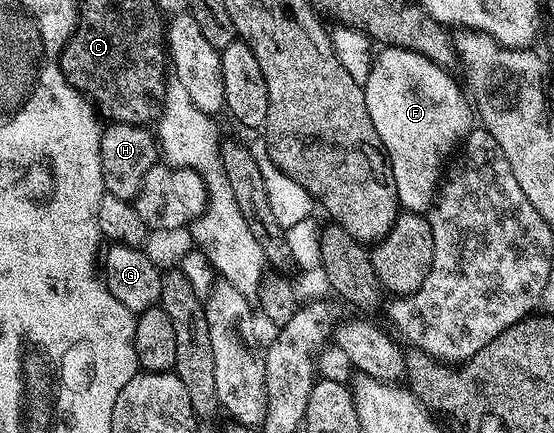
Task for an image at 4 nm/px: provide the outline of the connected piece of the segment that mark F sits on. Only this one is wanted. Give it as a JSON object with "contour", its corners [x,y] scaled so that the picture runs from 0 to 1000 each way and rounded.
{"contour":[[[690,109],[686,118],[671,132],[668,169],[655,192],[662,263],[670,263],[670,282],[677,282],[677,309],[684,309],[688,339],[702,363],[718,473],[733,490],[767,494],[782,478],[807,372],[857,293],[857,249],[841,206],[830,192],[825,196],[810,178],[812,169],[785,143],[733,111]]]}

